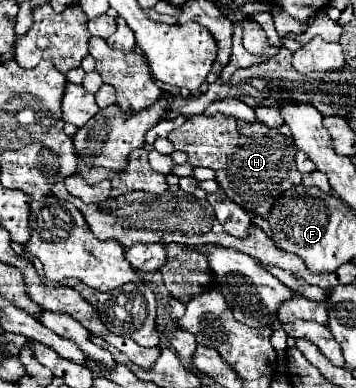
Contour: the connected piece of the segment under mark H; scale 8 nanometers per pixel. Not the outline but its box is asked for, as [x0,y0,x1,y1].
[168,116,302,218]

